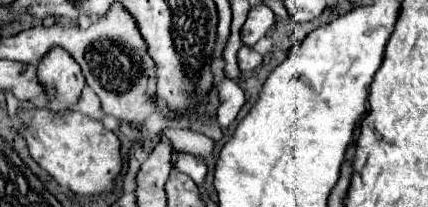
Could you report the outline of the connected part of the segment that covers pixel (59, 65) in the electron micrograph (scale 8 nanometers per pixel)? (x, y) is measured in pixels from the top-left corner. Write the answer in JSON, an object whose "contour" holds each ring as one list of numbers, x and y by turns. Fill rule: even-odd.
{"contour":[[50,49,50,53,46,53,46,57,42,57,42,61,38,63,38,79,50,89,52,97,46,101,46,107,50,107,52,111,72,109,72,105,78,101,78,97,82,93,82,87,86,85,80,65,64,49]]}

